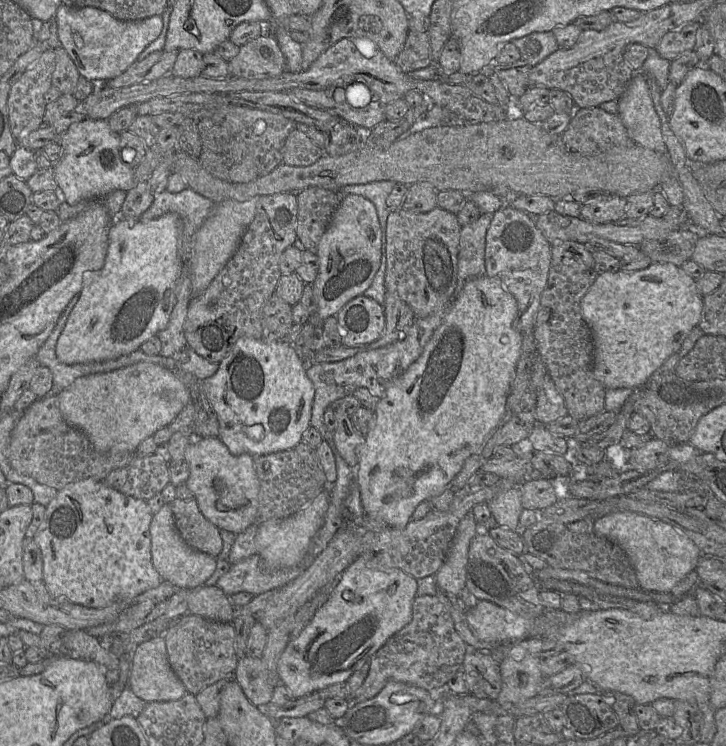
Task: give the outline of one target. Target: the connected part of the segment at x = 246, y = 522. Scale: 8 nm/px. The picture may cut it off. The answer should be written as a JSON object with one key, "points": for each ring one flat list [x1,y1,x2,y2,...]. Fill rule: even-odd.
{"points":[[197,437,185,451,190,475,185,485,192,491,201,513,220,530,236,535,255,523,260,482,253,456,249,453,233,455,219,437]]}

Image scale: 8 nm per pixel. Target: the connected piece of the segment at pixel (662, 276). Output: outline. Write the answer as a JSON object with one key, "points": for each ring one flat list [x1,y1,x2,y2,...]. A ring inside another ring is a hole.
{"points":[[652,262,648,267,638,271,619,270,617,272,600,273,581,301,582,316,591,330,594,343,594,377,604,386,605,389,639,388,644,386,664,362,671,355,680,350,682,343,690,332,699,325,703,309,703,298,704,297,698,291,696,281,687,275,681,267,672,263]]}

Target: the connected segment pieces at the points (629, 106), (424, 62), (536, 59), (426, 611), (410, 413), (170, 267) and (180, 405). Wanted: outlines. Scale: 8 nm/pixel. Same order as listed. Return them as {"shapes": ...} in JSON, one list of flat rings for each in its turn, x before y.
{"shapes":[[[643,72,635,73,617,101,618,115,629,137,644,148,666,154,660,119,653,105,647,77]],[[409,30,404,46,393,62,402,72,407,74,433,64,428,31,417,32]],[[552,31,534,32,511,41,520,51,521,59,532,67,555,52,559,45]],[[416,596,412,619,369,659,369,673,350,705,375,697,388,682,402,682,430,692,445,693,446,683,462,669,467,645,456,631,451,615,437,596]],[[483,275,469,280,452,309,425,346,420,357,391,384,384,396,379,399,374,411,374,427,366,435,365,442,356,449,358,459,357,483,362,506,367,516,374,520,381,520,391,528,404,528,411,521,412,515,420,503,429,501,452,486,455,477,461,471,466,459,477,452,479,447,504,419,506,402,515,378,517,362,522,354,523,337,516,328,517,315,517,302,505,289,499,278]],[[174,213,141,221,117,217,108,230,108,247,104,265,91,279,86,279,79,300,69,314,57,340,56,356,61,363,72,365,102,362,138,350,152,336,165,329,176,303,176,286,182,271,183,229]],[[138,362,110,372,84,375,58,395,61,414,66,423,82,431,94,449,102,454,136,453,139,444,159,429,169,426,182,409,193,402,193,393,173,372,148,362]]]}

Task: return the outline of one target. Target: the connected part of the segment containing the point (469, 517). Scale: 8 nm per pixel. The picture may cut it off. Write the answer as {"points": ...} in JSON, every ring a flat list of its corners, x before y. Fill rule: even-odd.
{"points":[[470,511,458,525,447,557,435,574,440,589,459,595,465,587,469,548,477,534,478,523]]}

